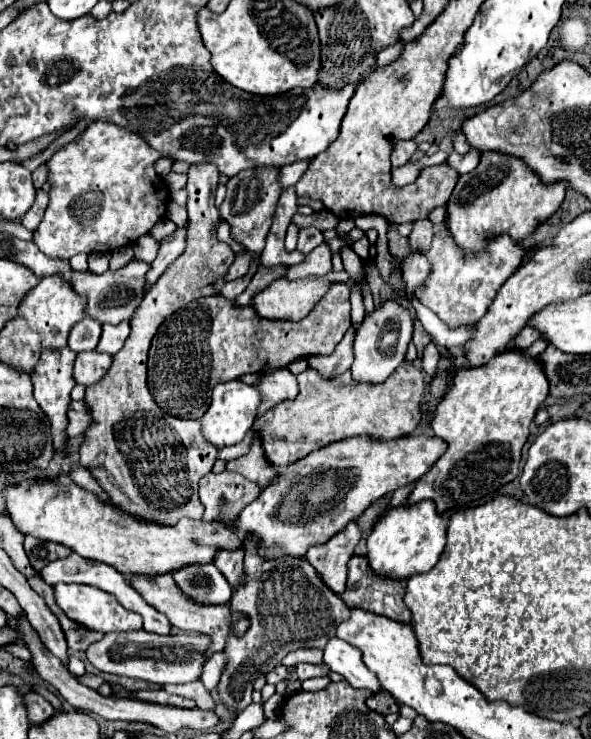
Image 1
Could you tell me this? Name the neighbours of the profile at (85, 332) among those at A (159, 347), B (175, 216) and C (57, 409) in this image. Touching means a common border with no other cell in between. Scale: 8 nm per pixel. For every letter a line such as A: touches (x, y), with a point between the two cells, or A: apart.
A: apart
B: apart
C: touches (71, 349)

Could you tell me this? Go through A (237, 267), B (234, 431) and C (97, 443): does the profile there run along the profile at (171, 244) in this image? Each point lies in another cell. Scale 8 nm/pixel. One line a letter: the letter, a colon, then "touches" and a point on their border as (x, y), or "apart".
A: apart
B: apart
C: touches (172, 262)

